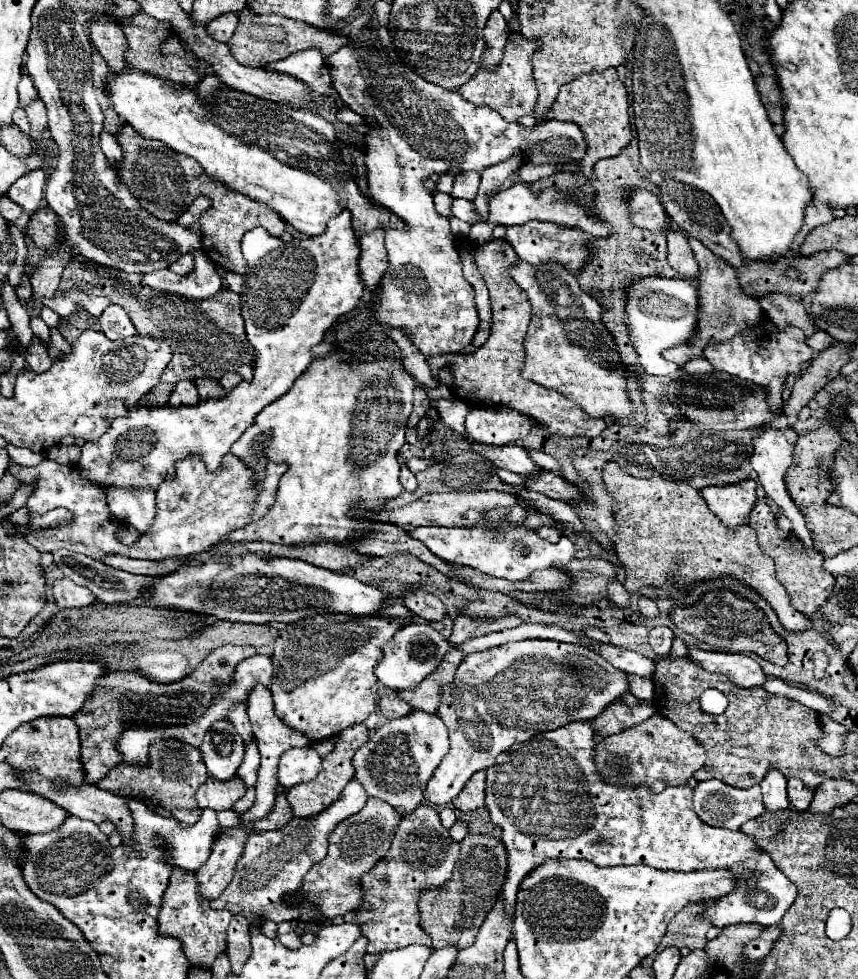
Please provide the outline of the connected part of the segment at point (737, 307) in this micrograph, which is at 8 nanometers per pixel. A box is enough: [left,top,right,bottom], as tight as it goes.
[664,236,764,364]

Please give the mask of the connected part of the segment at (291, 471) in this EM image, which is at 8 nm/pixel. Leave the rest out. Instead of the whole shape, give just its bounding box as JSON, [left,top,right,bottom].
[228,352,418,546]

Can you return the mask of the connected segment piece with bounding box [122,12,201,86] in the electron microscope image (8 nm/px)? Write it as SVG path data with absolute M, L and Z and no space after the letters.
M138 12L130 22L126 22L126 26L122 26L128 42L130 42L130 48L126 52L126 58L128 62L134 66L134 68L140 68L140 70L146 70L150 74L160 74L164 80L170 80L176 84L189 84L194 85L199 82L201 77L198 75L185 60L178 58L177 56L160 54L160 42L173 34L173 30L168 28L168 24L164 22L158 22L156 18L144 14L144 12Z

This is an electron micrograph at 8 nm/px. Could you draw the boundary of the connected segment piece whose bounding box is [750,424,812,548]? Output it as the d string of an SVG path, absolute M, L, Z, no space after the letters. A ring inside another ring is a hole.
M766 424L766 426L762 426L762 428L764 428L762 438L754 438L754 454L752 454L752 458L750 458L752 468L756 470L758 480L760 480L760 484L764 486L766 494L780 506L782 514L792 522L792 532L794 532L794 536L796 536L806 548L812 548L812 538L810 538L810 532L808 532L808 528L806 528L806 524L804 524L804 518L802 518L798 506L792 502L792 498L790 498L790 494L788 494L788 490L786 490L786 486L784 486L784 474L786 474L788 466L792 464L792 450L794 450L794 446L792 446L788 440L784 440L784 438L782 438L784 434L782 434L780 430L776 430L776 428L772 428L770 424Z

